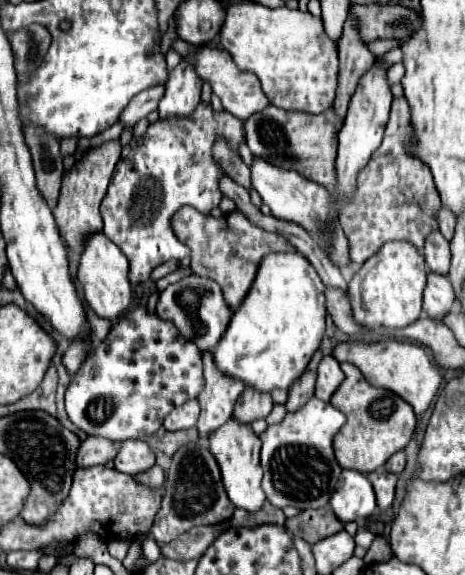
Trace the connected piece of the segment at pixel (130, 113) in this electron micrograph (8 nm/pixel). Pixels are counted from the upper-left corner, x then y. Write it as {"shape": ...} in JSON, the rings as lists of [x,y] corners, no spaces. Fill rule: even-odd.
{"shape":[[[154,85],[154,87],[150,87],[150,89],[146,89],[146,91],[142,91],[142,93],[138,93],[132,101],[130,101],[130,105],[122,111],[122,115],[120,115],[120,121],[124,123],[124,125],[136,125],[142,117],[146,117],[150,111],[154,111],[154,109],[158,109],[158,101],[162,99],[162,93],[164,93],[164,85]]]}

